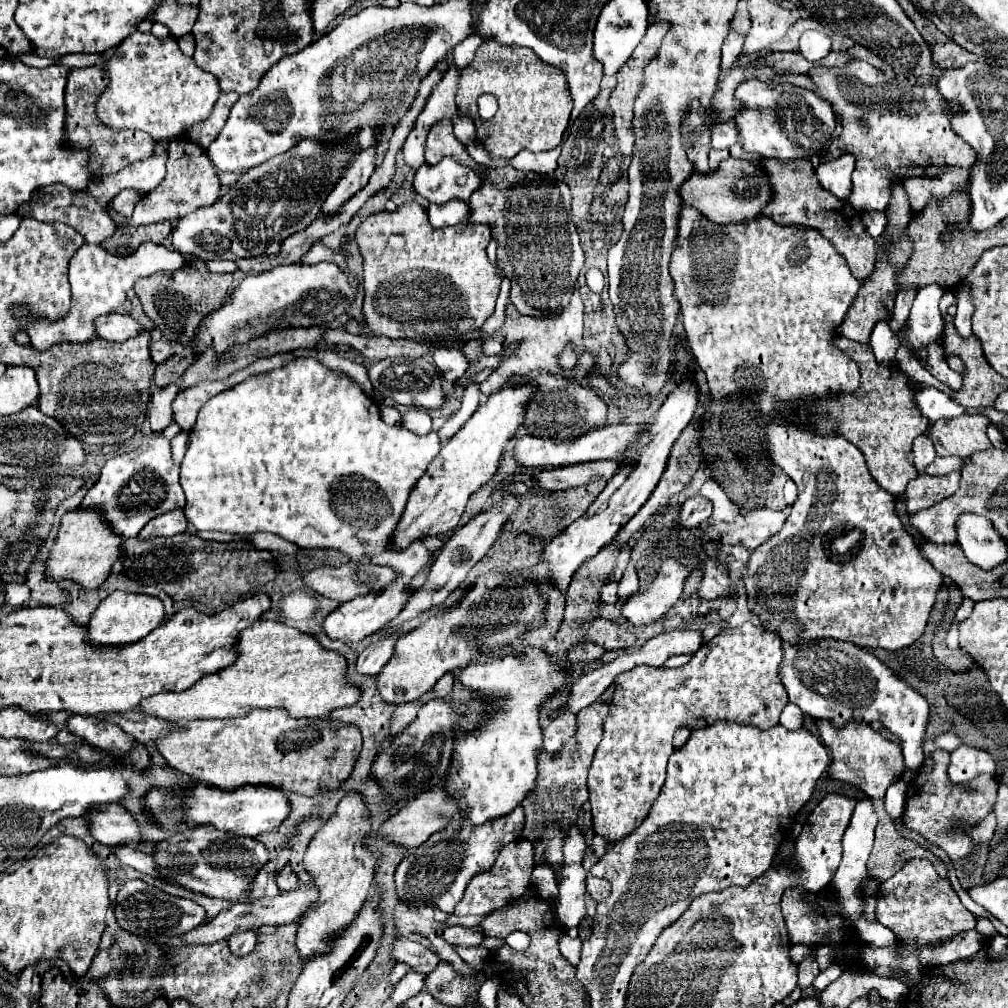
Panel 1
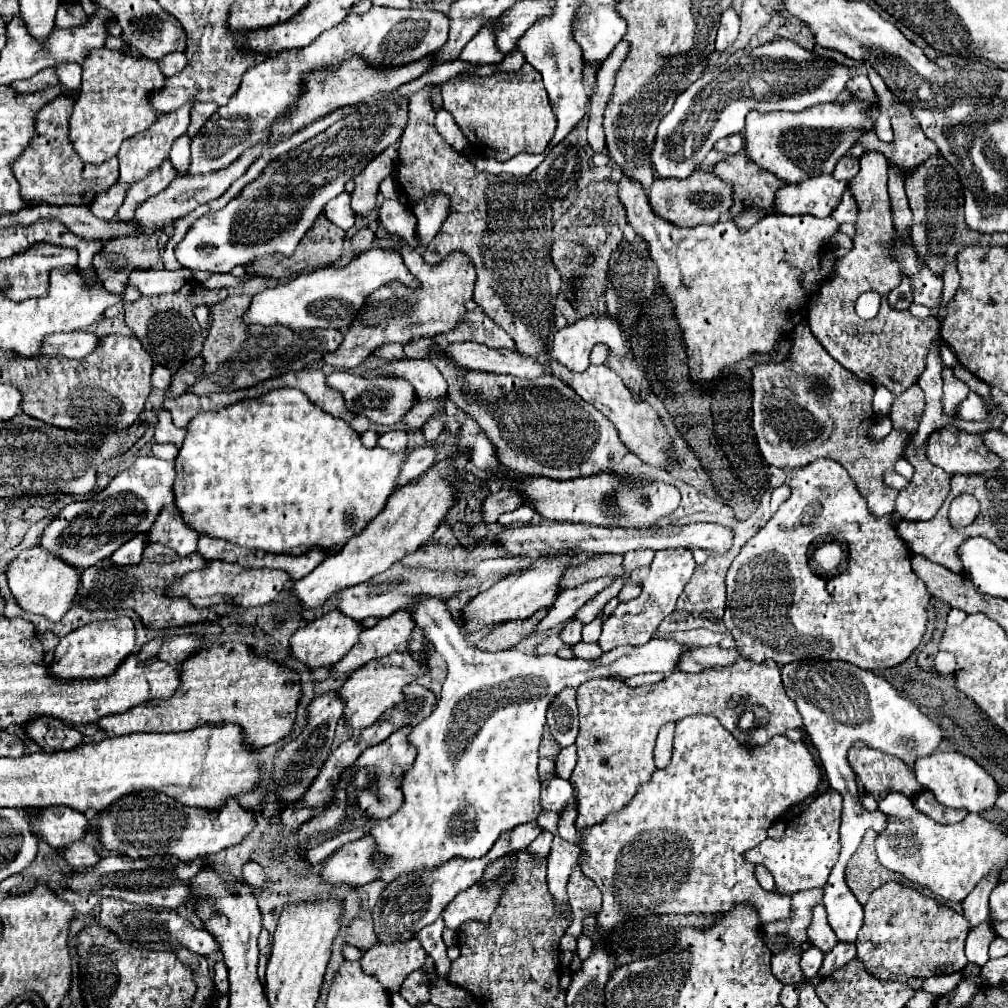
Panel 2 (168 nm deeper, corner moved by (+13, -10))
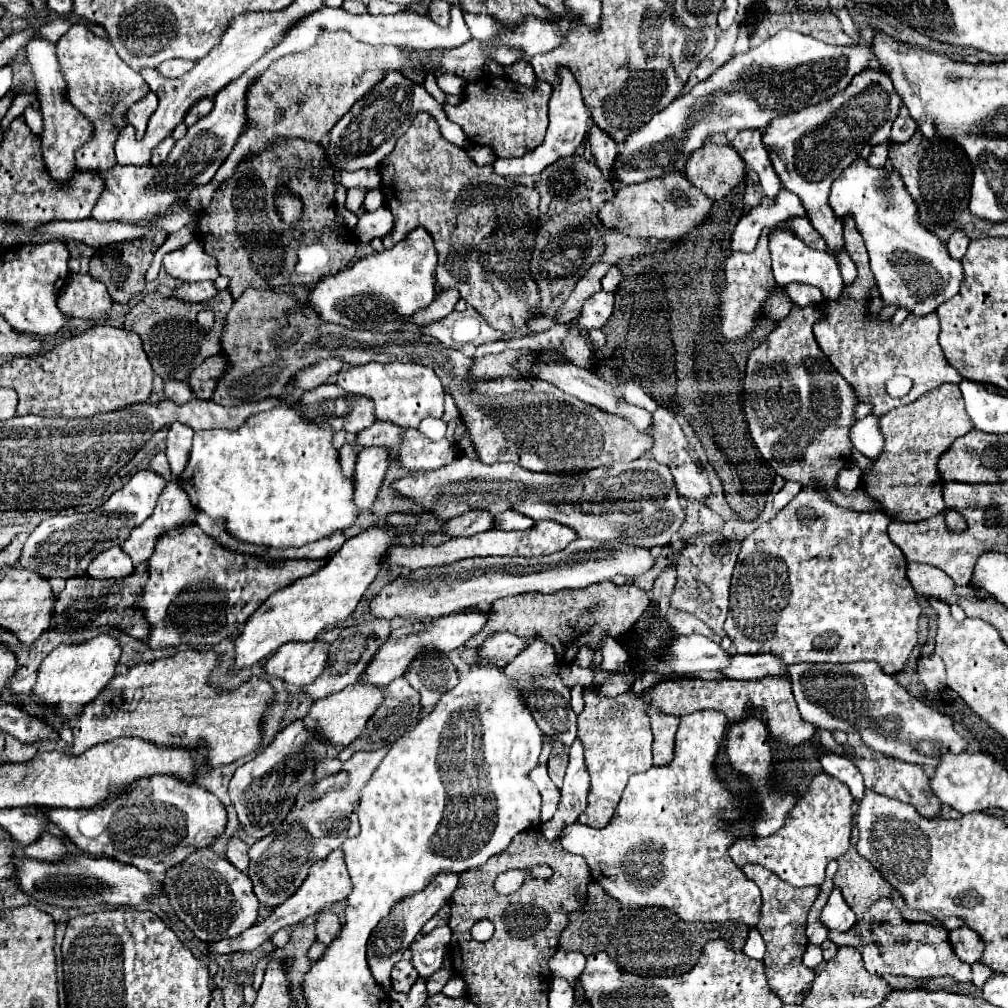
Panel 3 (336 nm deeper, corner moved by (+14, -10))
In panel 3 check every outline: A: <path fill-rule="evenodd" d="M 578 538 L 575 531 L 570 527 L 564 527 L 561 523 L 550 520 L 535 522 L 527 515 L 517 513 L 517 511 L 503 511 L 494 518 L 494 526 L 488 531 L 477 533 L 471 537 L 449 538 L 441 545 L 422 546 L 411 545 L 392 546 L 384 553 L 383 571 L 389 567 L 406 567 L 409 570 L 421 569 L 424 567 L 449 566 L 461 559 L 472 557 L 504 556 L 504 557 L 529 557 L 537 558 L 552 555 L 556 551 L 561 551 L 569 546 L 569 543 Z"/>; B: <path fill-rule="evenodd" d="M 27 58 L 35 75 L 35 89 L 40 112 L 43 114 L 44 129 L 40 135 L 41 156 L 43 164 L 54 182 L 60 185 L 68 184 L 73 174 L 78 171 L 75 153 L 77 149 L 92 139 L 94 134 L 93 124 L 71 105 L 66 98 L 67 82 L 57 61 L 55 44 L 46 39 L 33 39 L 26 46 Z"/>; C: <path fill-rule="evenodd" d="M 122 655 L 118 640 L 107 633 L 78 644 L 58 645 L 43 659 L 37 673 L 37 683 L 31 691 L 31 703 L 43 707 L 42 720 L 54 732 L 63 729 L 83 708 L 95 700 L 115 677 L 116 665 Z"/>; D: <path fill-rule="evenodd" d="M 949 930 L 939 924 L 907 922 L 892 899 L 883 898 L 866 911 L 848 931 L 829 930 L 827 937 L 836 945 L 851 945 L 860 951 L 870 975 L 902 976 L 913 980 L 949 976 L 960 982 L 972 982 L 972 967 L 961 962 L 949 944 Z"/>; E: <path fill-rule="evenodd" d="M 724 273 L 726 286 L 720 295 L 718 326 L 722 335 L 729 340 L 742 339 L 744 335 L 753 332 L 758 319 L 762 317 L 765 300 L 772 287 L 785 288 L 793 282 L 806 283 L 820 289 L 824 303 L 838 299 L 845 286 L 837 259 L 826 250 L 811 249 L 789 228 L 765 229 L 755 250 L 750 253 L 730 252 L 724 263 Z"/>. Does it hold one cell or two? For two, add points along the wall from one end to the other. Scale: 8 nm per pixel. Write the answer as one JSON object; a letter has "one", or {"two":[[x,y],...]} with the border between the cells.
{"A":{"two":[[536,522],[522,530],[501,530],[494,526]]},"B":"one","C":"one","D":"one","E":{"two":[[774,228],[768,235],[767,245],[771,272],[776,285]]}}

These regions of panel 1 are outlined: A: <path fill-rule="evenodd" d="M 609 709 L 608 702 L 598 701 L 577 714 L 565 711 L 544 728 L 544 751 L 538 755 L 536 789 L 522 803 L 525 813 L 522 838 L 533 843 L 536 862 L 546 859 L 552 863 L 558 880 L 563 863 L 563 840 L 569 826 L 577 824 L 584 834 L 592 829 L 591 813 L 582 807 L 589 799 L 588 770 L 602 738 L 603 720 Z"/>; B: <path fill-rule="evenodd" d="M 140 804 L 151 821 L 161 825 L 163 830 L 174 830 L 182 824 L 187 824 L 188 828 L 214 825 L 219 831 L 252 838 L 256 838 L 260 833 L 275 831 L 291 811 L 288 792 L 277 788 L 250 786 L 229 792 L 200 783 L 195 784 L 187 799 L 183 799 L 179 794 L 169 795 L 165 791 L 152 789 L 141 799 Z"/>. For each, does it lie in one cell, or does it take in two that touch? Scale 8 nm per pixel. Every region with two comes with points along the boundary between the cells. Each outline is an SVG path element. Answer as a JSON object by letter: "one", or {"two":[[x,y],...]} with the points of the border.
{"A":{"two":[[577,714],[577,730],[566,745],[553,754],[544,750]]},"B":"one"}

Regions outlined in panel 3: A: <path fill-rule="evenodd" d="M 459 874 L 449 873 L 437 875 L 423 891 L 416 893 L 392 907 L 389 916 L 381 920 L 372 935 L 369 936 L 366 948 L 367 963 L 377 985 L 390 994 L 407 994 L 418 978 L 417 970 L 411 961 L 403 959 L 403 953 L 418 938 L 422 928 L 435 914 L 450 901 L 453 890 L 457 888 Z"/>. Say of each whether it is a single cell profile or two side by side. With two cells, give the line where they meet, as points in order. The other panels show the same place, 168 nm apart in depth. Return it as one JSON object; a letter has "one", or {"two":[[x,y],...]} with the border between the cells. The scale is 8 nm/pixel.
{"A":{"two":[[401,957],[392,967],[389,975],[389,985],[392,991]]}}

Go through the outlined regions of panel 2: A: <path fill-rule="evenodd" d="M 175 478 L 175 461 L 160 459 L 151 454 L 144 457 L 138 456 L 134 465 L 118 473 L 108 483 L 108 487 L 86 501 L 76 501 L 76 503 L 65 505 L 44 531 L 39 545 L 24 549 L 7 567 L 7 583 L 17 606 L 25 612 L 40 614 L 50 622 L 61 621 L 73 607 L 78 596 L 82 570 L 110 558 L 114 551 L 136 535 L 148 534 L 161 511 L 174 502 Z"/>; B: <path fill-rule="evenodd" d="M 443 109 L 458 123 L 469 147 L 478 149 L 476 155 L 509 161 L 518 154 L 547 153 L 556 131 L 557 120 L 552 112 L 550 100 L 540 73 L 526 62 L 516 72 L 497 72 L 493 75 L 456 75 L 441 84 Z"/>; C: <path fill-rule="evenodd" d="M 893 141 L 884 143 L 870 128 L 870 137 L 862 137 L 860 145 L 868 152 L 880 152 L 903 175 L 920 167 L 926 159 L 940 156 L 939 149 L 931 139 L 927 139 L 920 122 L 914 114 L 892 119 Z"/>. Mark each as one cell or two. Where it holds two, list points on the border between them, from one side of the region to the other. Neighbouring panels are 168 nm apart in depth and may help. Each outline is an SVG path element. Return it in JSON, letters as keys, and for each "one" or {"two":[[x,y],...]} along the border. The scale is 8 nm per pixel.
{"A":{"two":[[38,545],[60,557],[81,570]]},"B":"one","C":"one"}

